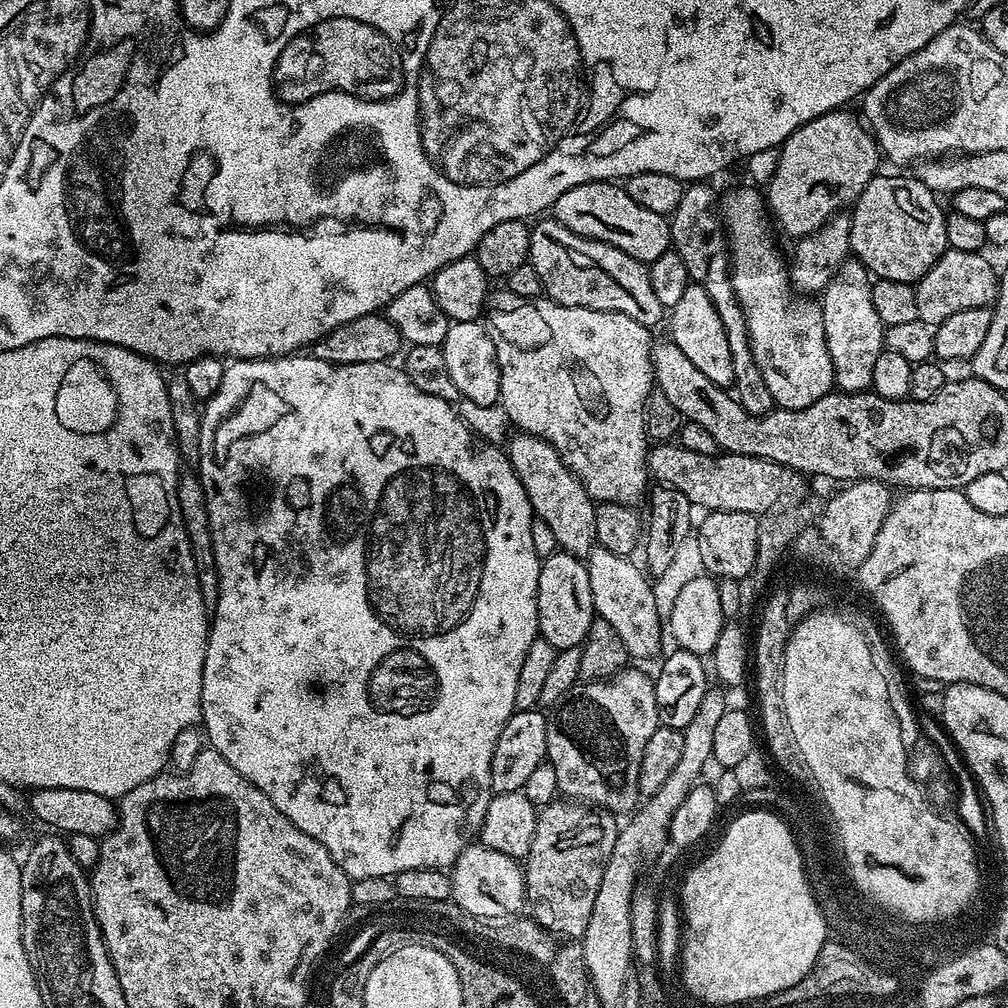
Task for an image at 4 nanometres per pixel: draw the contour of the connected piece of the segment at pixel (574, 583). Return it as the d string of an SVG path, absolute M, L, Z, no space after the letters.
M559 550L543 557L538 574L539 639L550 642L550 646L554 646L557 652L567 648L580 648L597 616L590 592L587 563L579 556Z

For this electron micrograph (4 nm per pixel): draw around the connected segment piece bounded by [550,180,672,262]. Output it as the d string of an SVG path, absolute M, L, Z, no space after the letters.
M592 180L589 184L574 186L574 190L566 190L562 198L552 203L550 212L556 223L566 226L566 230L588 240L601 240L635 260L651 262L662 258L672 242L669 221L654 214L654 210L646 210L646 206L638 206L638 202L630 198L627 187L616 182Z

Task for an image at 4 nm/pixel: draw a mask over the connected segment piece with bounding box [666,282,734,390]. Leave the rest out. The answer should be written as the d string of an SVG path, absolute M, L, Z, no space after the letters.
M688 283L680 301L670 309L667 324L669 330L672 331L671 343L676 344L678 350L682 350L682 354L686 354L686 358L690 358L690 362L695 368L702 370L702 374L706 374L706 378L710 378L710 382L714 382L720 388L728 390L733 387L734 366L730 362L730 344L726 342L726 330L722 330L722 318L718 318L718 310L714 310L714 302L710 302L710 294L706 294L706 290L702 290L702 286Z

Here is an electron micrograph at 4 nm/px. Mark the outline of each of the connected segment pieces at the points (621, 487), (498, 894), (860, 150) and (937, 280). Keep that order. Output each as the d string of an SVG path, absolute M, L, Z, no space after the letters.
M507 290L493 291L486 301L486 327L490 338L494 342L494 350L498 358L500 371L500 398L498 403L505 408L509 421L519 431L529 432L554 446L566 462L566 466L584 484L584 489L592 495L593 501L605 504L627 504L636 506L645 499L650 488L650 473L648 471L648 453L650 441L644 432L644 404L654 390L654 377L652 375L652 350L654 339L650 333L649 325L634 322L634 318L626 318L626 314L617 312L603 312L590 310L582 306L562 306L547 298L527 300L518 298L518 294Z
M473 842L464 849L450 869L452 882L451 903L455 907L479 916L482 920L516 918L526 908L524 869L521 861L498 850L490 850L484 844Z
M848 110L827 112L806 122L806 126L794 130L794 134L790 134L790 138L786 138L780 145L776 172L766 186L766 203L771 219L775 223L777 220L781 230L786 235L792 236L791 238L808 236L821 228L831 216L847 209L860 197L862 190L866 190L872 177L877 175L876 163L881 163L882 153L876 147L876 139L873 138L871 131L859 119L857 120L848 113Z
M949 250L934 262L932 269L922 277L915 285L918 298L918 314L920 319L929 326L935 326L950 318L950 314L958 314L958 310L970 310L971 308L986 308L995 301L998 287L998 272L990 261L980 252L967 252L966 250Z

